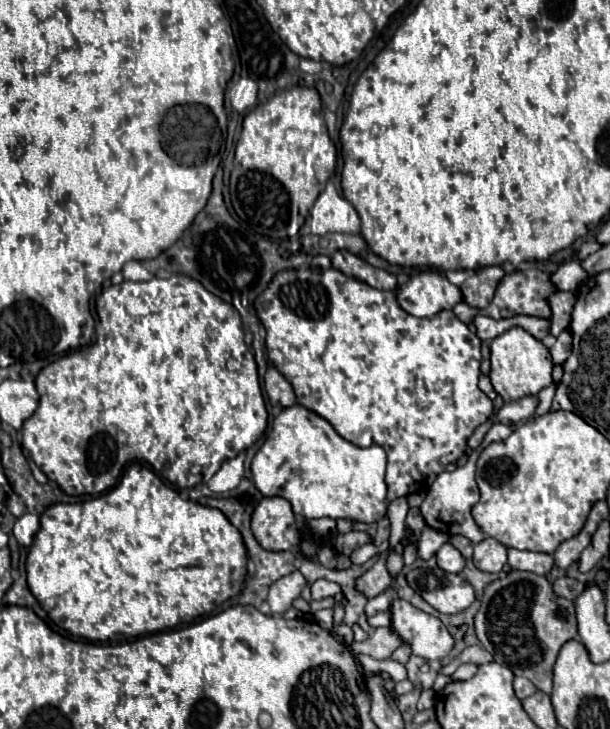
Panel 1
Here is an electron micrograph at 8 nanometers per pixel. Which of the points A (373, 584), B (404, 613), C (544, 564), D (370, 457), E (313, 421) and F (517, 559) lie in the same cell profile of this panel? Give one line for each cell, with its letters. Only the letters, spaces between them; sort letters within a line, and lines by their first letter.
A
B
C F
D E

